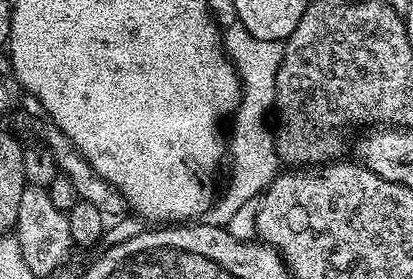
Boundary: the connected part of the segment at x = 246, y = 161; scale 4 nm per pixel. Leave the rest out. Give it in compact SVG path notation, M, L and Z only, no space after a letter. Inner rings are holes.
M235 20L228 27L224 27L223 47L227 57L234 64L235 71L238 72L243 94L239 99L238 108L232 115L227 138L229 166L231 162L229 182L210 209L203 213L201 220L204 225L225 228L234 213L246 209L258 199L281 170L270 116L274 111L276 78L284 55L284 46L283 42L257 39L244 25Z

